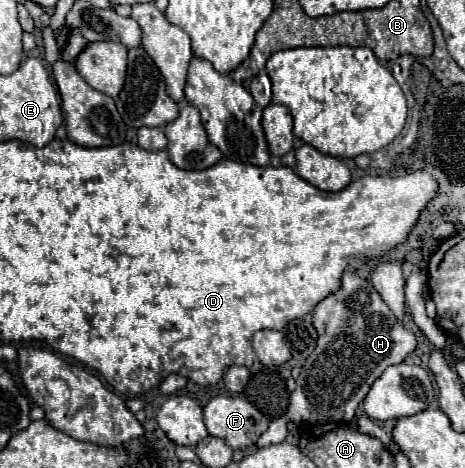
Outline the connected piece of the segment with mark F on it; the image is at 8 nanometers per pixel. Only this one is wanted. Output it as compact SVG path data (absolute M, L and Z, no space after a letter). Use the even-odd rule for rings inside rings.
M213 397L203 407L203 421L209 435L223 439L233 449L249 449L269 427L269 419L247 399Z

